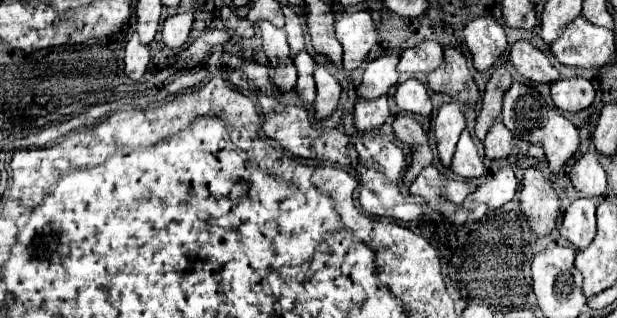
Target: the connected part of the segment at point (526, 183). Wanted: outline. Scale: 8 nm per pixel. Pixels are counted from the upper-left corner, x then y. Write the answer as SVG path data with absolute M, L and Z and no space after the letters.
M530 167L522 179L520 209L526 215L534 237L546 237L554 231L560 215L560 197L538 167Z

